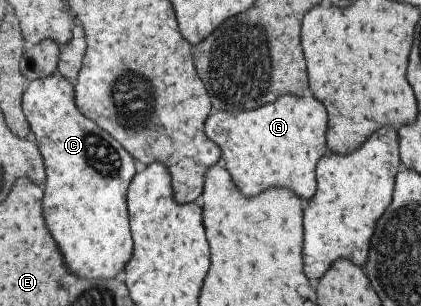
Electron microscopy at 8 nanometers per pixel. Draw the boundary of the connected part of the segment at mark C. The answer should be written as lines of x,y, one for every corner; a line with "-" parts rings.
55,71
44,79
29,81
21,97
21,109
30,129
30,136
38,147
44,163
44,181
41,186
41,212
48,231
64,257
64,263
78,277
112,279
120,272
132,255
128,213
124,193
128,181
136,175
139,165
112,139
100,131
98,125
80,115
73,100
72,83

